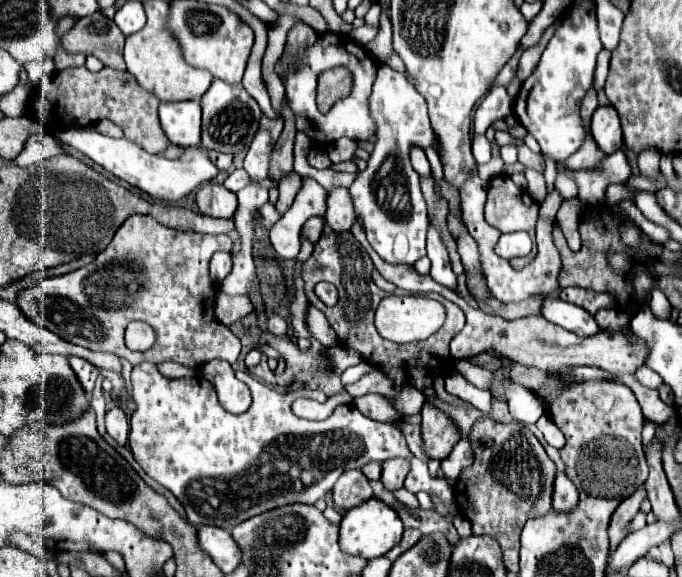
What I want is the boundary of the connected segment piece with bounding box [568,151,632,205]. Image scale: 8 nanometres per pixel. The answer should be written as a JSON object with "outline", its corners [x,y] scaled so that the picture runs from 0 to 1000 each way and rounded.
{"outline":[[[912,262],[889,269],[871,293],[862,296],[836,296],[833,303],[842,307],[848,321],[848,345],[856,355],[880,355],[889,334],[889,324],[897,317],[912,317],[924,307],[924,286]]]}

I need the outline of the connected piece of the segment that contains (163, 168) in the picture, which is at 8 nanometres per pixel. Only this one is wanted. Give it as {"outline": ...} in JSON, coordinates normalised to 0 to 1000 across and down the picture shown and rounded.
{"outline":[[[97,220],[88,227],[85,241],[91,241],[94,251],[103,251],[106,258],[117,262],[129,276],[135,276],[138,282],[150,286],[164,303],[188,314],[194,324],[202,324],[211,334],[217,334],[220,341],[235,345],[235,348],[246,348],[246,352],[273,341],[282,328],[287,328],[296,317],[311,314],[323,300],[323,293],[308,279],[305,265],[290,258],[290,255],[273,258],[264,276],[243,276],[238,269],[214,265],[205,251],[185,244],[182,237],[164,241],[164,237],[147,234],[138,220]]]}

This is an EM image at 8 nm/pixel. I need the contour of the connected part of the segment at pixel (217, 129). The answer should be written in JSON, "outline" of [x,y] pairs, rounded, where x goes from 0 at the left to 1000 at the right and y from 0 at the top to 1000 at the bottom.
{"outline":[[[314,137],[302,165],[293,172],[293,182],[296,182],[296,255],[299,258],[349,269],[367,251],[372,234],[378,231],[378,210],[384,192],[355,147],[337,147],[323,137]]]}

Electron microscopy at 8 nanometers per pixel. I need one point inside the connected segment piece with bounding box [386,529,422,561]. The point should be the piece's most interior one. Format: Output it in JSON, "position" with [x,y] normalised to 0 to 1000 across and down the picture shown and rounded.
{"position":[603,929]}

